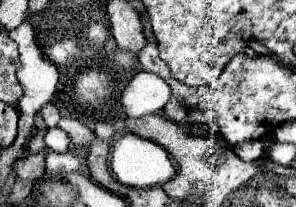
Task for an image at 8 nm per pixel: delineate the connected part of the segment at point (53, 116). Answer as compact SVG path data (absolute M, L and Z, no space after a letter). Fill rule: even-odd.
M49 103L49 107L45 107L45 111L43 111L43 119L45 119L47 127L57 127L61 115L59 115L59 111L57 111L57 107L55 107L53 103Z

